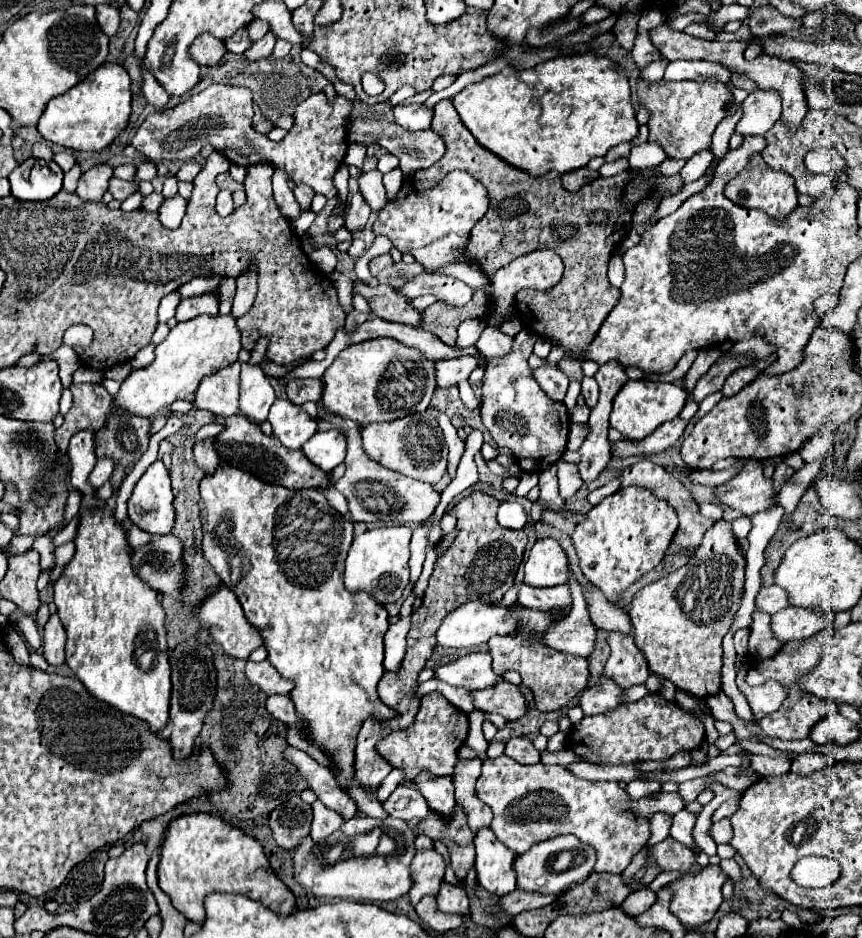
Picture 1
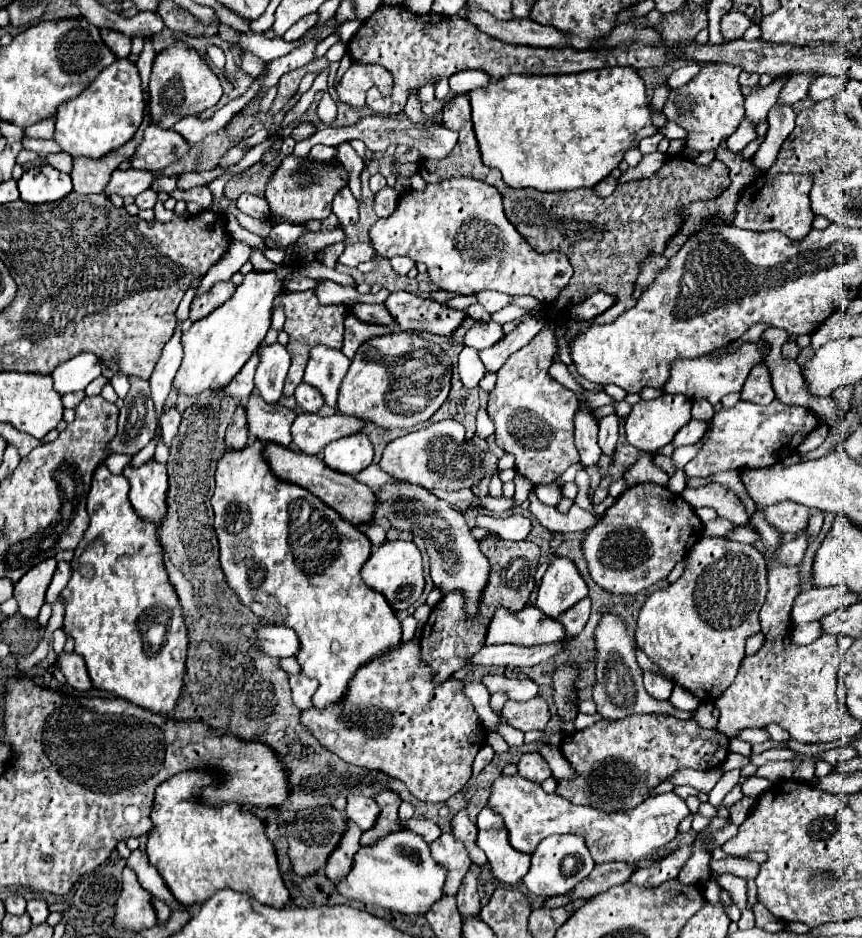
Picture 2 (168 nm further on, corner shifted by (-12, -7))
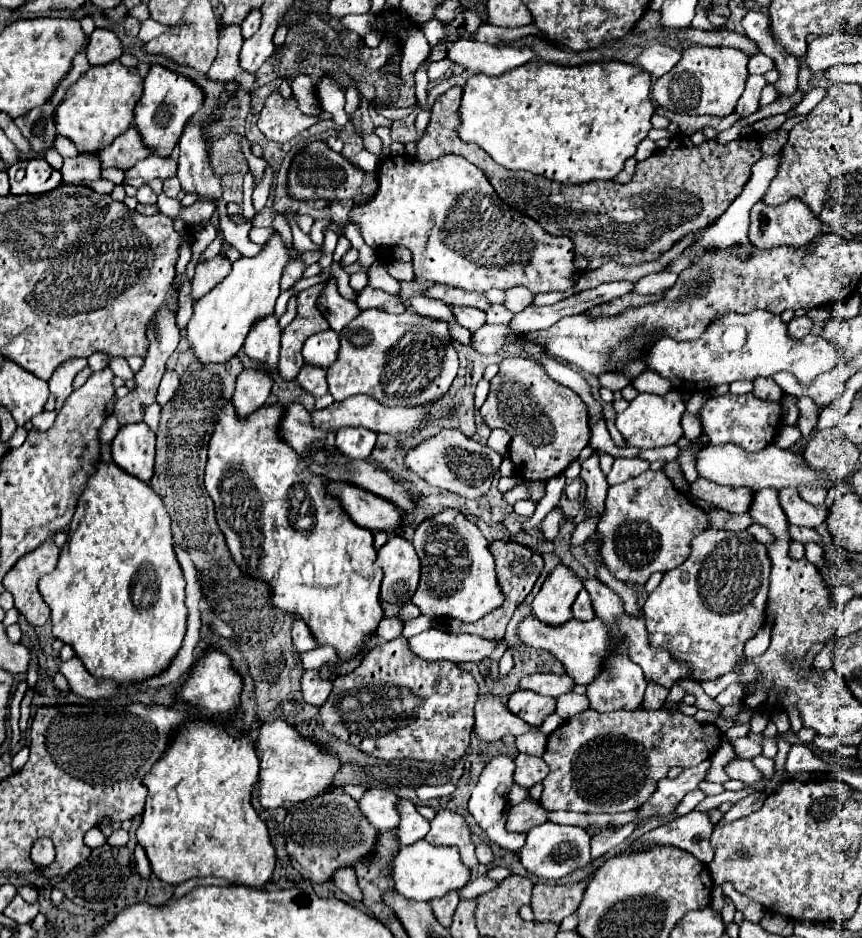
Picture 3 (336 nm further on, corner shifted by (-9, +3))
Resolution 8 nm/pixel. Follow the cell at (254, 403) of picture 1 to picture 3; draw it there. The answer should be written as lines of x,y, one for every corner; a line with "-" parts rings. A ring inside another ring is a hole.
274,314
264,316
264,320
258,320
250,330
250,336
244,340
246,354
256,362
276,366
280,358
280,332
278,318

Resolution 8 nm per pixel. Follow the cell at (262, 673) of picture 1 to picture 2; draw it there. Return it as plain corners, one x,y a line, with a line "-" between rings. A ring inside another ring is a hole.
293,674
289,676
289,684
291,684
291,694
293,694
293,704
299,708
299,710
305,710
305,708
311,708
313,702
313,694
317,690
317,680
313,678
307,678
303,674

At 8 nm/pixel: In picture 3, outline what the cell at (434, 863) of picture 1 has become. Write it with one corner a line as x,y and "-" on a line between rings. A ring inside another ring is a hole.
438,810
434,820
430,822
430,832
426,834
426,842
436,846
456,846
460,850
462,862
470,868
478,866
478,858
474,852
472,830
466,824
464,816
454,810

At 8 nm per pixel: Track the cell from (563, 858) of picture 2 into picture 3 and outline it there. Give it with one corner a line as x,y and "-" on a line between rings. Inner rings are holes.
554,822
534,826
534,830
526,834
526,844
520,850
520,862
524,868
544,880
564,878
574,870
584,868
590,860
590,834
580,826
562,826

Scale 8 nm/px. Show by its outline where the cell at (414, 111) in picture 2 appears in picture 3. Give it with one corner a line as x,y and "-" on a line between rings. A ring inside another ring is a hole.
410,24
410,32
402,42
402,56
400,56
402,80
408,86
414,86
414,72
428,56
430,56
430,46
424,32
420,30
418,24

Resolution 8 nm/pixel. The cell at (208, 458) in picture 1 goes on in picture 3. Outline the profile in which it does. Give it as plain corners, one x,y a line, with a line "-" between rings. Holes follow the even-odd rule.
244,368
238,376
236,390
232,396
232,404
238,412
238,416
248,416
260,406
266,404
274,380
264,370

